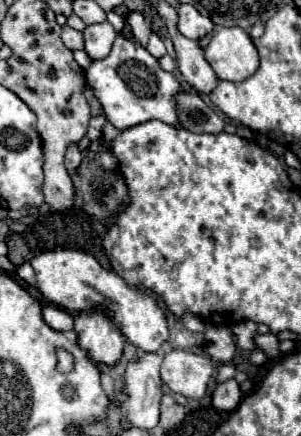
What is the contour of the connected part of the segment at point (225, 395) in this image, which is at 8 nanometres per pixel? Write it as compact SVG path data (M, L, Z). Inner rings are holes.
M227 379L225 383L215 383L211 389L213 407L219 411L233 411L241 401L241 389L235 379Z

